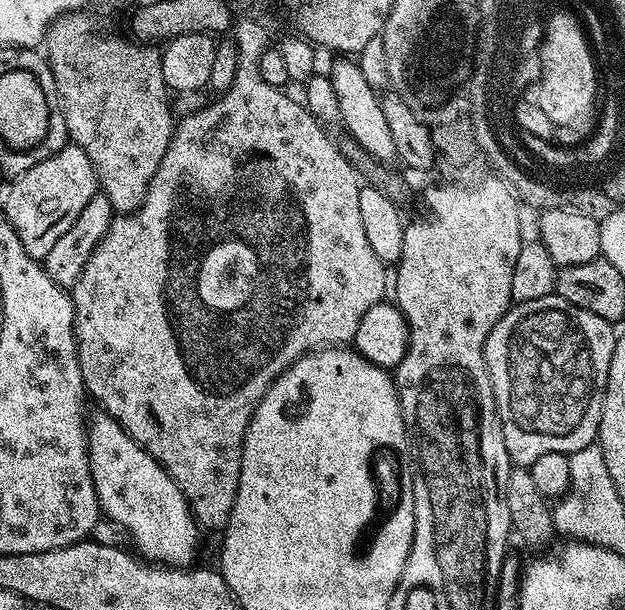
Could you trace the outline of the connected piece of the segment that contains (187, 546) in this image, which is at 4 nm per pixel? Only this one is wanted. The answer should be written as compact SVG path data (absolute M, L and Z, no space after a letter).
M107 414L87 421L88 461L100 511L118 522L136 543L143 559L165 566L188 566L196 556L202 529L192 516L188 499L174 478L142 446L130 438L121 424Z

